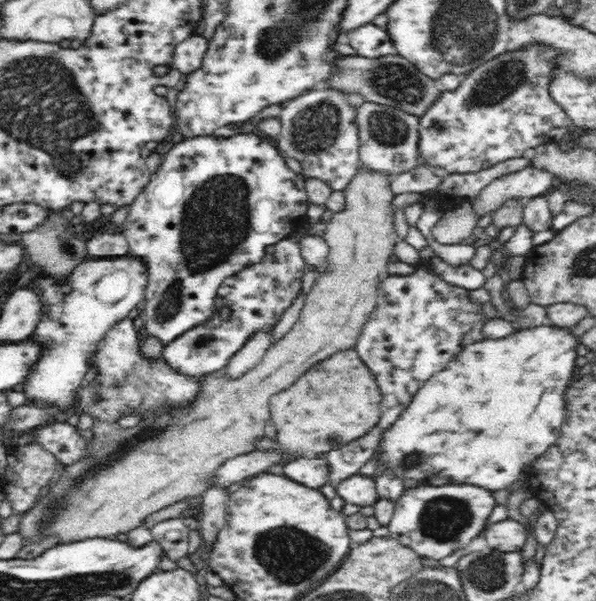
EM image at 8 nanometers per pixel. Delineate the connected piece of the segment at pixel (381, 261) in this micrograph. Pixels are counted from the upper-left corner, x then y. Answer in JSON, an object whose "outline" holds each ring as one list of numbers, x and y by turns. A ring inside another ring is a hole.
{"outline":[[359,167,349,186,342,192,346,197,346,207,333,215,326,223,323,239,329,246,327,263,307,293,305,303,297,322,289,333,274,343,264,355,264,359,250,371,236,379,226,372,201,376,197,395,188,407,174,406,150,414,130,429,120,427,117,422,94,419,92,431,94,439,86,443,82,457,74,463,65,464,60,479,54,483,52,491,39,497,22,515,20,535,24,537,24,549,17,552,18,559,34,559,42,553,60,545,92,539,92,537,114,537,140,527,142,521,178,501,201,496,214,483,218,467,237,455,254,451,254,445,266,435,266,423,270,421,270,397,288,389,300,375,304,375,314,363,328,359,336,351,351,350,356,346,362,327,374,311,377,290,380,283,389,277,388,264,393,247,398,243,394,230,394,201,390,189,392,175,372,173]]}

